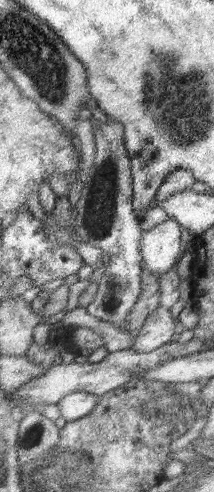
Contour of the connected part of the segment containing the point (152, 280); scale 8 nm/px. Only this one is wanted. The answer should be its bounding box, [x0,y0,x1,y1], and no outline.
[128,267,160,334]

